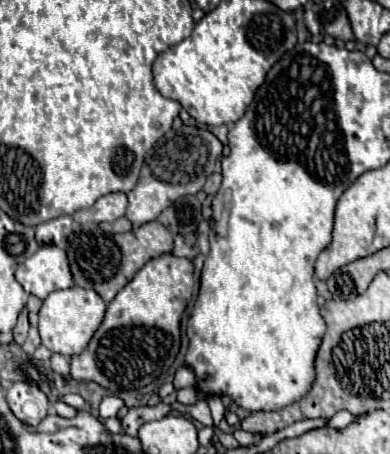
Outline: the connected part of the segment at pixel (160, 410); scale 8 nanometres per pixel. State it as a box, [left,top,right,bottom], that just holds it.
[122,403,170,437]

